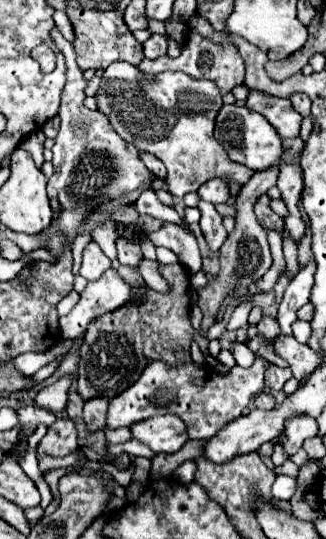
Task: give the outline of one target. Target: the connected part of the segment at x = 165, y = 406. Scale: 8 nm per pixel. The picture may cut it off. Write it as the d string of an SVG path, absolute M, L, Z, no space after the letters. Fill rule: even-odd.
M257 359L249 369L235 365L227 373L215 371L213 367L199 365L195 361L183 363L181 367L171 367L165 361L151 361L143 369L137 383L109 401L107 427L129 427L129 423L155 415L177 415L185 423L189 439L207 439L209 435L215 435L225 423L237 419L249 401L265 389L263 371L265 363L261 359Z

